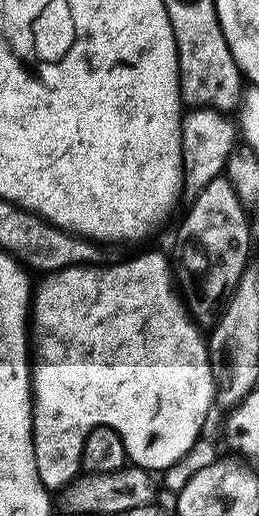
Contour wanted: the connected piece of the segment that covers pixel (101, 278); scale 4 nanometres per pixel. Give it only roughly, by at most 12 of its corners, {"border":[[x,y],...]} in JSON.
{"border":[[163,254],[33,290],[49,492],[98,426],[164,472],[215,401]]}

